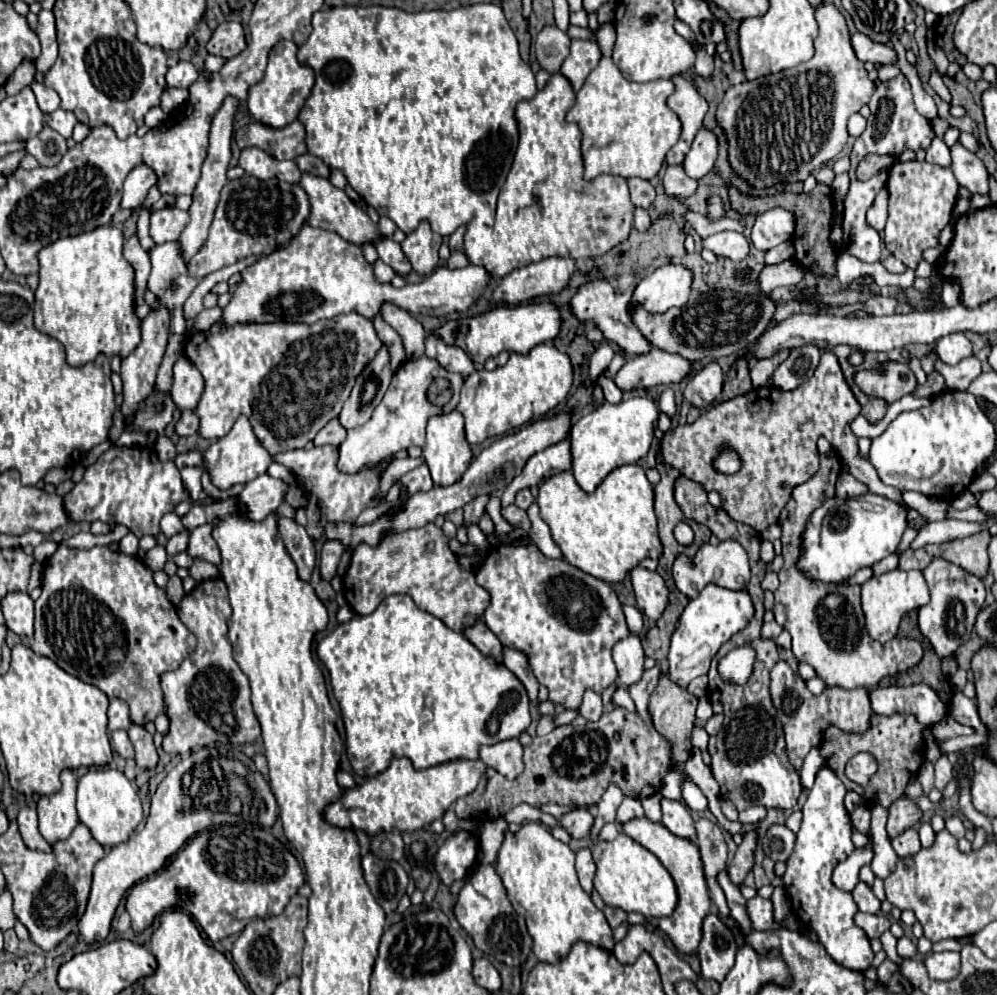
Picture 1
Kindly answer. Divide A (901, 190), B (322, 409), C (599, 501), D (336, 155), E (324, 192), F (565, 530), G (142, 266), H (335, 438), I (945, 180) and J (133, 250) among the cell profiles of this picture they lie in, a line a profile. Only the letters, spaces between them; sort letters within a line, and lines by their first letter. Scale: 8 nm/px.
A I
B
C F
D
E
G J
H

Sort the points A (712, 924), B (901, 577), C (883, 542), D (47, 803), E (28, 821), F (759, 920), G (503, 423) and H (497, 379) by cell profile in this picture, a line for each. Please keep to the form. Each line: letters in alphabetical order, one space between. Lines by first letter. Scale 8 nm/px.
A
B
C
D
E
F
G H

